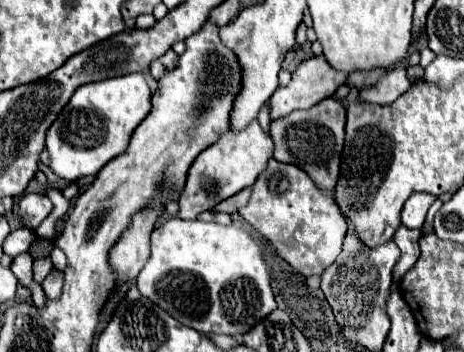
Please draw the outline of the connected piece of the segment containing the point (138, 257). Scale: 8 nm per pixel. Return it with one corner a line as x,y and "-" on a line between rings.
136,213
132,225
124,231
124,237
112,247
110,261
118,273
118,283
134,281
150,259
150,233
160,213

